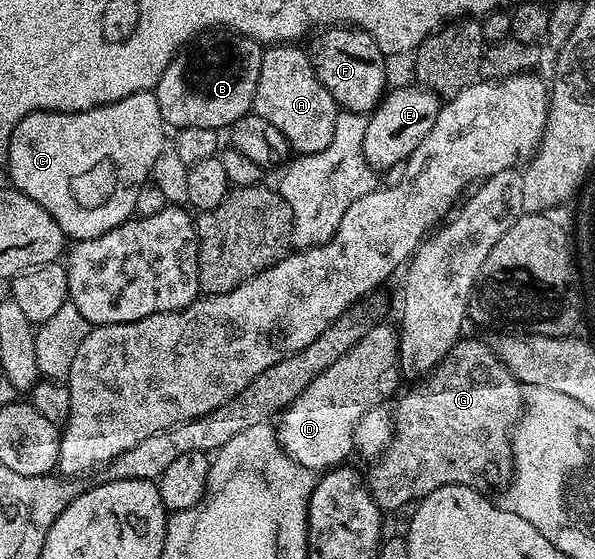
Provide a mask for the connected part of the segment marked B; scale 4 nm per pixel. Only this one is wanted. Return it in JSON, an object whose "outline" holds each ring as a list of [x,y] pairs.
{"outline":[[[212,30],[207,34],[201,35],[199,38],[191,41],[187,46],[179,49],[176,57],[166,66],[166,70],[162,70],[162,78],[155,86],[156,97],[158,98],[158,110],[162,110],[162,118],[165,125],[169,129],[179,130],[189,128],[190,126],[206,126],[207,128],[215,128],[217,130],[227,129],[238,118],[249,115],[252,112],[252,103],[254,102],[254,94],[258,90],[258,74],[262,74],[262,58],[264,57],[265,45],[259,44],[254,38],[243,36],[240,32],[231,30]]]}

